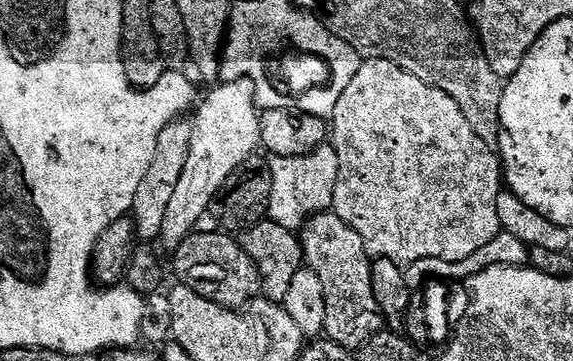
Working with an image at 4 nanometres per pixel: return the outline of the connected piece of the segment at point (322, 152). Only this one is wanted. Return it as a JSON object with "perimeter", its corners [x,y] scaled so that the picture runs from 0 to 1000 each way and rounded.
{"perimeter":[[[562,399],[531,435],[471,429],[466,463],[475,479],[475,537],[466,598],[478,618],[517,640],[538,604],[571,587],[581,571],[586,479],[592,468],[592,438],[581,399]]]}

